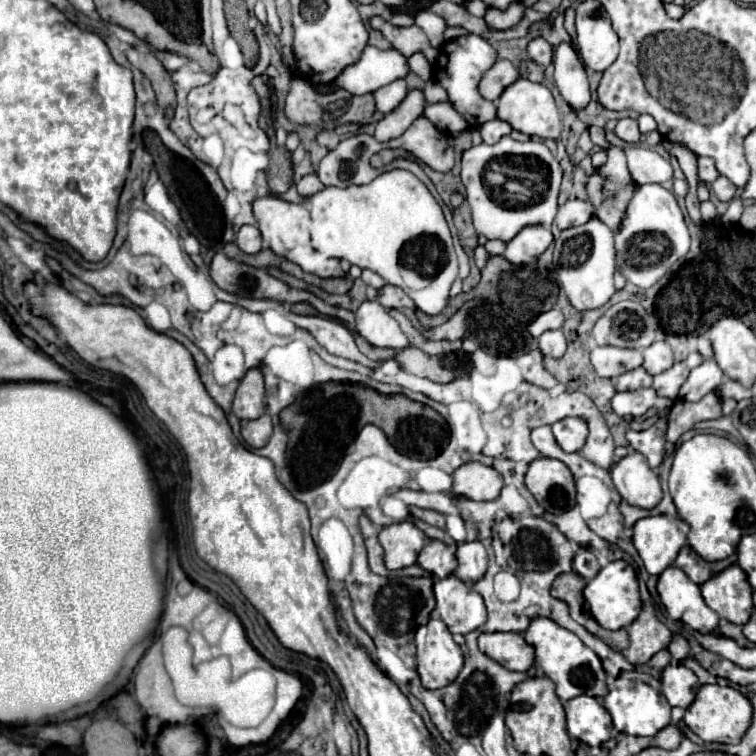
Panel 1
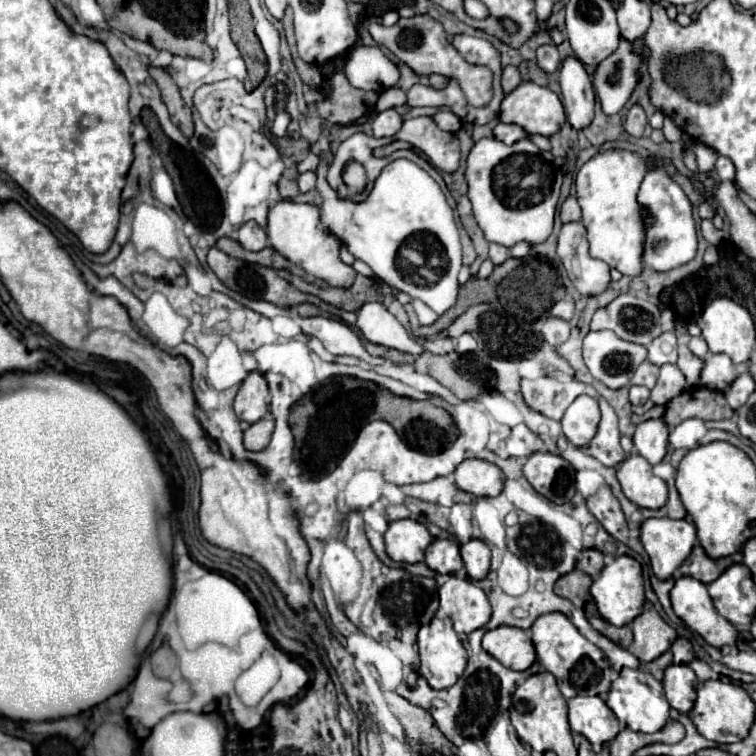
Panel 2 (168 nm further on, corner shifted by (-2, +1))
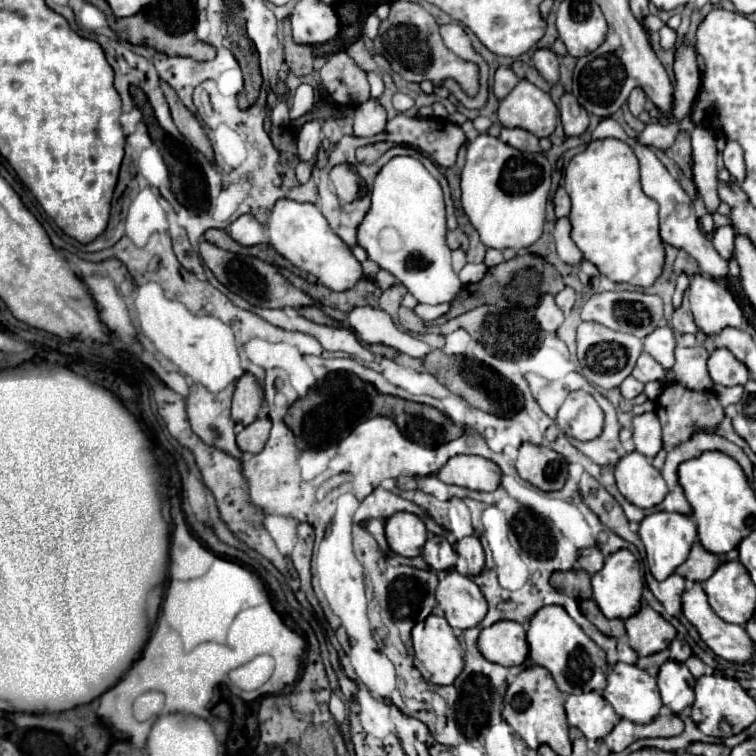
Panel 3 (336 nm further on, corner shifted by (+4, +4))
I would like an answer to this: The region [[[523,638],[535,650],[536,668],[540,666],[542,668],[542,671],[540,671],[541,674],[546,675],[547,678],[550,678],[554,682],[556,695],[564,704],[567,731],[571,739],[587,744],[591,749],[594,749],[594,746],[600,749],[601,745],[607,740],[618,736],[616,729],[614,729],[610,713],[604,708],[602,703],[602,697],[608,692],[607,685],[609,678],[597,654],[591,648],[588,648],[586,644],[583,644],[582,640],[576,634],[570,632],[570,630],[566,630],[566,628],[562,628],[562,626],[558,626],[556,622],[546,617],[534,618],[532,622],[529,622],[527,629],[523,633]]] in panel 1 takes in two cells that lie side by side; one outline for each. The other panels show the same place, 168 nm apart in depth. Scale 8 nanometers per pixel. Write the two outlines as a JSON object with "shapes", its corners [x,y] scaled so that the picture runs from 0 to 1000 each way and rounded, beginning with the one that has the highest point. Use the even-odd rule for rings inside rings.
{"shapes":[[[[713,816],[700,823],[692,837],[692,844],[708,860],[709,884],[714,881],[717,884],[716,892],[722,893],[733,902],[735,919],[745,931],[759,921],[767,921],[767,918],[791,925],[796,925],[803,918],[806,897],[796,882],[796,874],[754,833],[738,828],[728,817]]],[[[759,921],[745,933],[750,950],[750,967],[755,978],[776,984],[782,991],[795,989],[803,979],[817,974],[807,943],[799,937],[796,925]]]]}

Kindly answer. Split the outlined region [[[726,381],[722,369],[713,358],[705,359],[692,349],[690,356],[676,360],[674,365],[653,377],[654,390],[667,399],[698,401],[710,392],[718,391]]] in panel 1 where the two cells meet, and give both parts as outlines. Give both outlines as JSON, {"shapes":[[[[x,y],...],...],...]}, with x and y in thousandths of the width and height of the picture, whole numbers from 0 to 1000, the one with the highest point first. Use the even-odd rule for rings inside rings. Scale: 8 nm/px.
{"shapes":[[[[915,462],[913,471],[907,468],[903,475],[896,475],[888,487],[864,499],[865,516],[873,524],[894,530],[899,513],[910,501],[914,489],[925,484],[931,476],[933,474],[921,462]]],[[[943,474],[933,475],[925,484],[917,487],[910,501],[899,513],[897,528],[918,532],[929,528],[939,519],[950,517],[960,504],[955,488]]]]}

